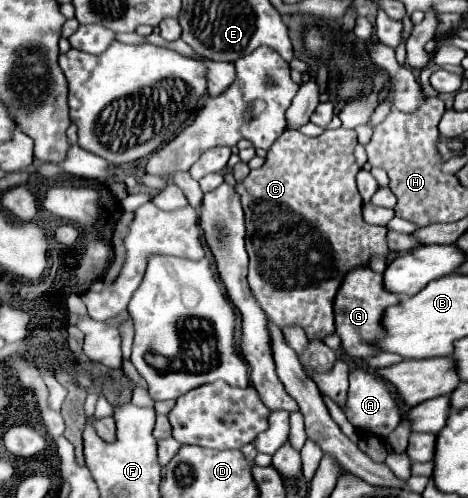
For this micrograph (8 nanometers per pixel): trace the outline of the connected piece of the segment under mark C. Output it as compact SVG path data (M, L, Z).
M344 127L324 129L320 137L306 137L300 131L284 131L272 151L266 155L266 163L260 169L250 171L250 175L236 185L246 213L250 289L272 323L278 327L298 325L304 329L310 341L322 341L334 333L332 305L344 275L356 267L368 267L374 255L392 257L386 243L388 229L368 225L362 219L362 197L354 181L356 173L360 171L354 159L356 145L356 131L348 131Z

